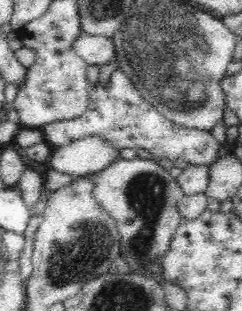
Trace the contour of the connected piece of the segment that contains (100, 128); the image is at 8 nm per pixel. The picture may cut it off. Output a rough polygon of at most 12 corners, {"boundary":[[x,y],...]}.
{"boundary":[[120,69],[89,106],[44,125],[51,148],[103,135],[127,154],[211,166],[210,131],[165,118]]}

